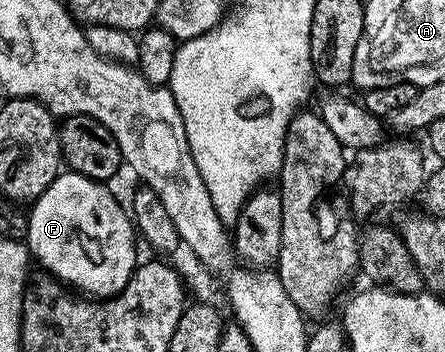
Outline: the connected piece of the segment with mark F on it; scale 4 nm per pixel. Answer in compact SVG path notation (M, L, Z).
M69 169L58 174L56 181L38 197L28 212L27 246L32 258L36 262L38 259L45 266L42 268L54 279L70 288L78 287L73 289L89 297L112 297L119 294L139 266L139 258L137 259L139 236L135 224L130 212L126 208L125 211L121 208L120 201L107 188L109 187L104 182L78 175Z

